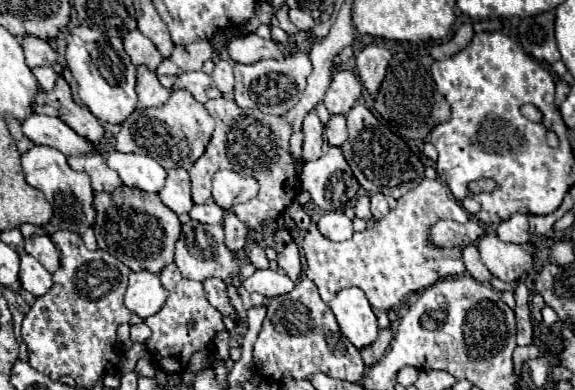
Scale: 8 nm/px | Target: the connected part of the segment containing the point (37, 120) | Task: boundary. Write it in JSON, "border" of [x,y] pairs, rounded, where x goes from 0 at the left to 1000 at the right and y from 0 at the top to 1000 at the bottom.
{"border":[[[54,292],[47,308],[37,308],[37,333],[40,344],[61,364],[61,369],[78,369],[89,379],[99,379],[113,400],[120,395],[155,395],[162,390],[162,369],[130,344],[117,318],[110,318],[96,297],[78,297],[78,292]]]}

